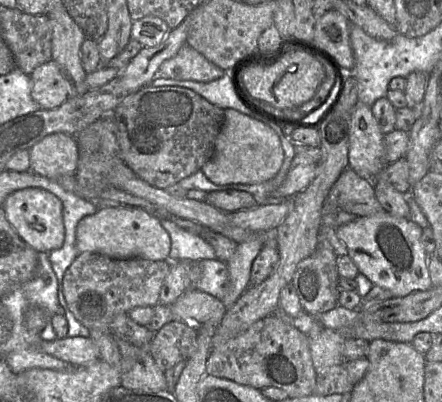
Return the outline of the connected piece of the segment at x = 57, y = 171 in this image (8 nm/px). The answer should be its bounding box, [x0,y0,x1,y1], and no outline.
[29,132,78,179]

